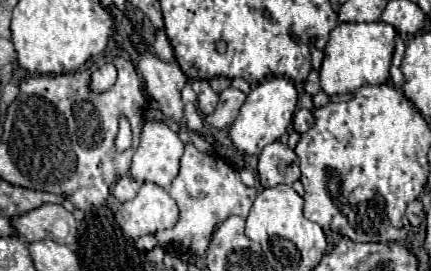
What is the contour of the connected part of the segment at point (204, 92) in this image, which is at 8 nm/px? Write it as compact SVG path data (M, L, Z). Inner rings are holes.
M191 81L191 87L193 87L195 93L197 93L197 105L199 105L199 111L201 111L203 115L213 113L215 107L217 107L219 95L209 87L209 83L207 83L207 81Z

